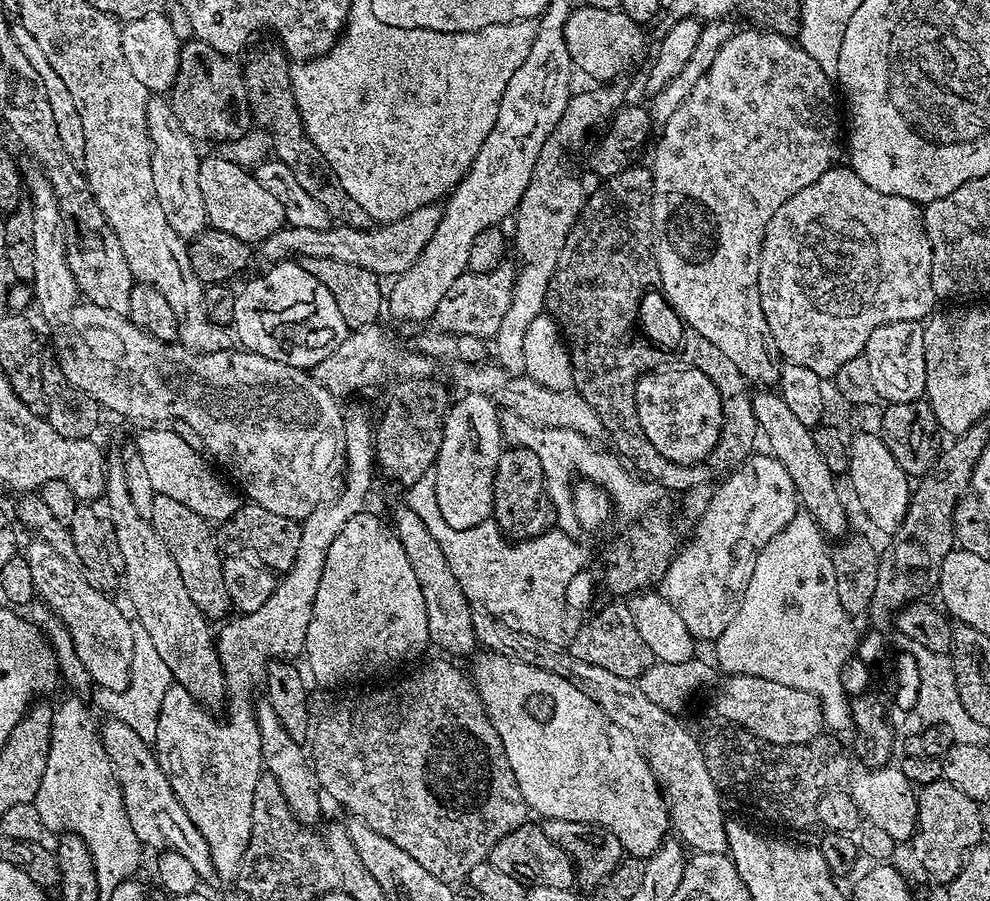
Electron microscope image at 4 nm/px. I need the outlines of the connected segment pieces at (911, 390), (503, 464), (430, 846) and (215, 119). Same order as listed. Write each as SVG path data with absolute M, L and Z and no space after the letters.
M907 320L906 322L890 322L878 326L874 334L866 342L863 355L866 358L866 366L870 368L870 382L874 382L874 390L881 401L888 404L901 404L902 402L914 402L925 395L926 388L926 349L923 341L925 325L919 320Z
M508 446L501 451L494 470L494 502L491 519L496 521L500 531L515 542L533 540L535 536L543 536L554 524L552 499L544 489L544 471L542 462L538 462L538 454L528 448Z
M436 660L433 664L424 664L417 672L404 676L393 688L376 688L373 692L364 692L361 696L352 696L349 700L340 700L324 717L317 719L314 731L310 736L310 763L316 771L316 782L319 791L325 797L337 800L355 819L366 822L370 830L378 830L382 838L390 838L394 846L402 846L414 862L420 863L434 878L455 885L456 880L463 881L474 870L474 866L485 863L491 857L494 846L506 834L510 834L518 826L526 823L530 816L528 803L522 798L522 790L518 790L518 782L514 778L514 770L510 770L510 762L506 762L506 750L502 746L502 738L498 738L498 730L488 717L484 703L480 701L475 687L467 675L464 676L452 664L444 660Z
M197 40L183 41L180 45L180 61L178 62L178 74L174 78L170 89L170 103L174 110L174 118L182 122L182 130L190 134L193 140L228 140L238 142L241 137L249 133L250 113L248 111L248 95L246 94L246 82L239 63L231 56L224 56L214 46Z

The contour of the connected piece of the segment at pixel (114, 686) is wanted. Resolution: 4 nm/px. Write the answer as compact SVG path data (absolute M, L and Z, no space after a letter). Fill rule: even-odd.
M37 538L30 539L28 549L23 549L22 555L26 562L30 562L30 574L34 577L34 586L39 599L45 600L52 607L51 615L61 620L74 642L74 650L78 650L78 658L82 658L82 666L86 666L89 681L93 685L101 684L109 688L112 694L118 694L126 685L130 676L130 658L132 657L132 625L133 621L124 617L124 612L104 592L99 592L90 584L86 577L79 571L77 565L66 562L50 546Z

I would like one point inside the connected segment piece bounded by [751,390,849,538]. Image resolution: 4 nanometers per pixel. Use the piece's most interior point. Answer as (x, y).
(791, 443)

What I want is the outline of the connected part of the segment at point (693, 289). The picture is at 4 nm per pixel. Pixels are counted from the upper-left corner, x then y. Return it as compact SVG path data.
M751 26L745 27L745 29L745 32L740 32L740 30L733 31L731 38L722 46L722 50L718 50L718 54L714 57L714 63L710 65L710 70L706 70L706 74L702 74L702 78L698 78L698 83L694 85L694 90L690 90L690 95L687 96L686 102L682 102L682 106L678 106L678 110L674 110L674 114L670 114L670 118L663 121L662 128L664 128L664 133L661 134L660 141L656 144L656 153L653 154L652 161L650 161L650 167L652 169L652 248L653 254L656 257L656 276L658 277L659 291L663 293L665 299L668 300L670 306L679 314L685 325L697 329L700 339L710 342L714 346L718 346L718 350L722 350L723 354L726 354L726 358L734 362L734 365L742 372L749 385L772 386L780 379L782 357L776 350L774 334L770 334L770 326L766 322L766 314L762 314L762 302L758 294L758 270L760 269L760 255L762 254L762 246L764 245L766 226L770 226L770 218L774 214L778 214L778 206L782 206L782 202L794 198L794 194L798 194L798 190L802 190L806 186L818 182L818 178L822 178L822 174L826 174L826 170L830 170L839 161L836 160L839 156L841 159L842 128L840 132L839 126L836 125L836 100L838 104L838 92L834 87L833 81L822 70L822 66L818 66L818 62L814 62L814 58L810 58L810 54L806 54L806 50L802 50L795 39Z

